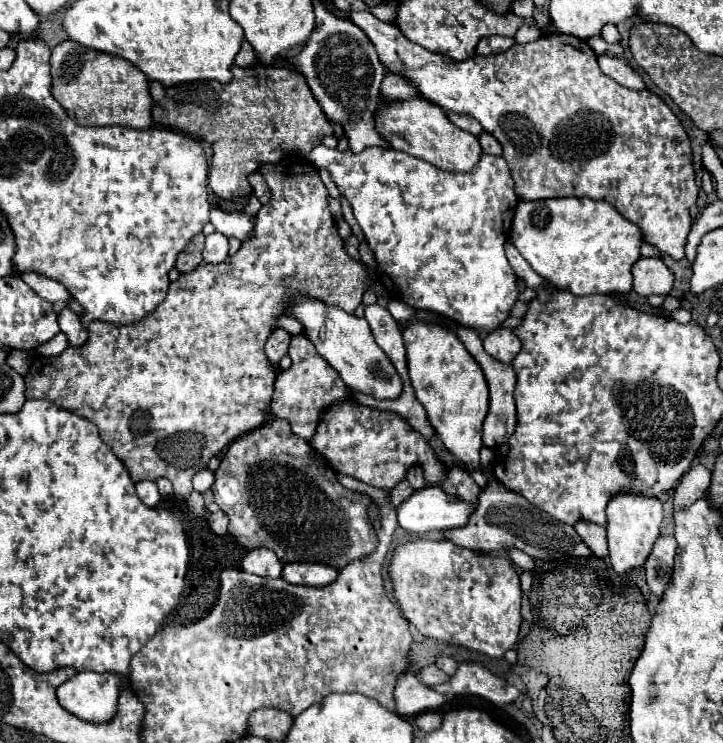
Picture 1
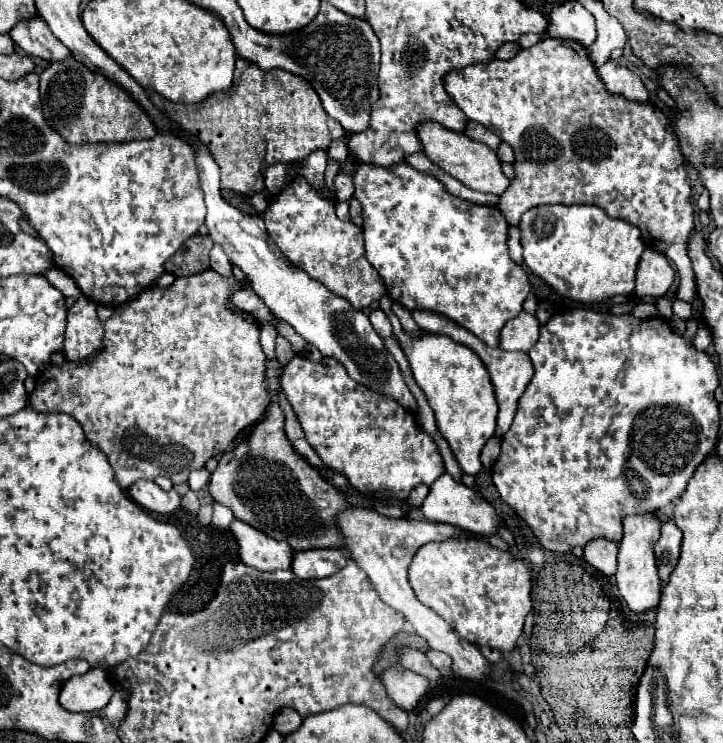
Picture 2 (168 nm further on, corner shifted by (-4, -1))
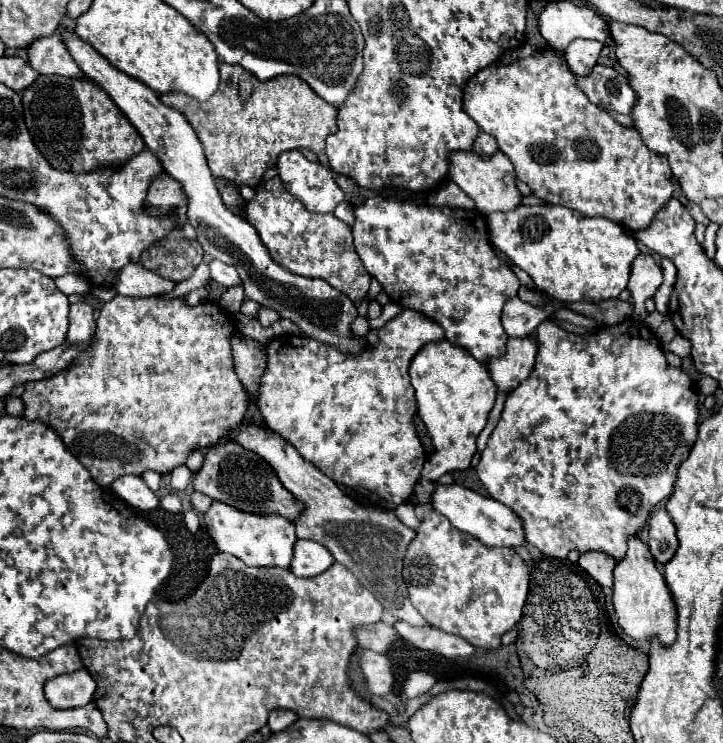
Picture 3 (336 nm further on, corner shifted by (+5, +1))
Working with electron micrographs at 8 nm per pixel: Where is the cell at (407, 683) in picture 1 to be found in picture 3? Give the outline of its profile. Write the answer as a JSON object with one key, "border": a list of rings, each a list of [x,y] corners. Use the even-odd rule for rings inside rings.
{"border":[[[360,650],[360,666],[368,682],[370,694],[384,696],[392,692],[396,678],[392,672],[392,662],[386,656],[376,654],[372,650]]]}

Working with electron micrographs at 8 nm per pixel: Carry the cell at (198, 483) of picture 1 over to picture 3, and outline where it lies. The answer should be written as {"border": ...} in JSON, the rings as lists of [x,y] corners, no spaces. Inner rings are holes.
{"border":[[[178,466],[170,472],[170,486],[174,490],[184,490],[190,480],[192,480],[192,472],[186,466]]]}

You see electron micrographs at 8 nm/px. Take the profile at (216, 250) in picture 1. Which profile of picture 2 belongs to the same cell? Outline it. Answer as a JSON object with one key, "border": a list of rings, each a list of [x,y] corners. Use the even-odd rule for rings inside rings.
{"border":[[[213,246],[211,250],[211,260],[209,260],[211,268],[215,272],[219,272],[221,276],[231,276],[231,262],[225,256],[225,252],[221,252],[221,246]]]}

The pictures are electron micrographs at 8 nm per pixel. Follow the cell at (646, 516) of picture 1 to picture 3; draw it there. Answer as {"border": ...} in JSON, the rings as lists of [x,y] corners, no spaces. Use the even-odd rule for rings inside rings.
{"border":[[[628,536],[628,552],[624,560],[616,562],[614,568],[614,610],[618,624],[624,632],[636,640],[658,636],[662,644],[672,644],[676,638],[676,610],[664,576],[656,568],[656,562],[648,546],[636,536]]]}

